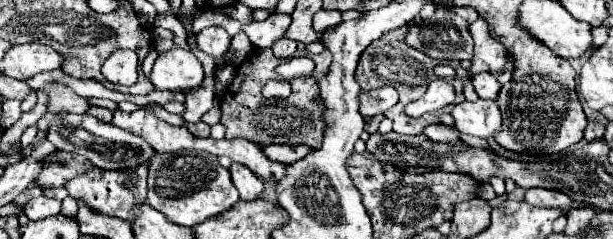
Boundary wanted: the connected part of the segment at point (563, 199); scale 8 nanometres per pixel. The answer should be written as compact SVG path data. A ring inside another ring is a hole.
M529 189L523 201L533 207L559 207L563 211L569 211L573 207L573 201L565 193L551 189Z

